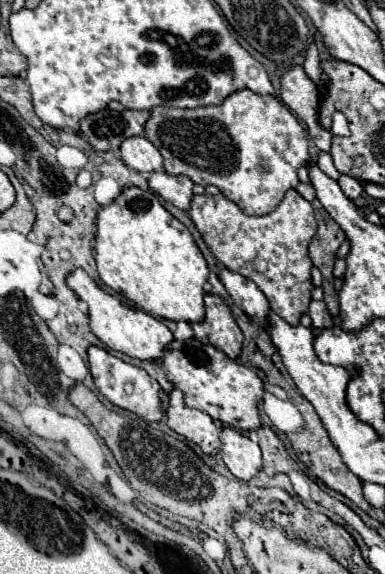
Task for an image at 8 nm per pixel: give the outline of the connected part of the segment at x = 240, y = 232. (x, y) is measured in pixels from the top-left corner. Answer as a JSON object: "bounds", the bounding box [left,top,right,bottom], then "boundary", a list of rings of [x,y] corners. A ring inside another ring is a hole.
{"bounds":[188,189,316,325],"boundary":[[[288,189],[280,205],[260,217],[242,213],[240,207],[224,195],[196,195],[192,197],[188,213],[216,261],[252,279],[266,295],[270,309],[290,325],[298,325],[300,315],[308,313],[308,303],[312,301],[310,293],[314,289],[310,277],[312,261],[308,257],[308,243],[316,233],[312,205],[298,195],[296,189]]]}

